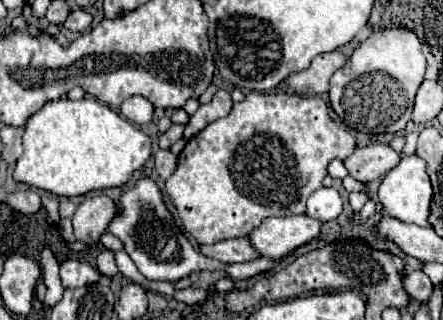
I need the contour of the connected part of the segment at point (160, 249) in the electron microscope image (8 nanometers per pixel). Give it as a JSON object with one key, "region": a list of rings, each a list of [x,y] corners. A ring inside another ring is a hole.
{"region":[[[141,178],[135,184],[135,188],[127,190],[121,196],[119,214],[111,222],[109,232],[113,236],[117,236],[119,240],[123,240],[125,252],[137,264],[139,272],[149,280],[177,282],[177,280],[189,276],[191,272],[199,272],[199,270],[209,270],[209,272],[225,270],[233,280],[241,280],[241,278],[251,278],[255,274],[267,272],[267,270],[271,270],[279,264],[277,260],[267,260],[267,258],[255,258],[255,260],[241,262],[241,264],[223,264],[219,260],[213,260],[213,258],[207,258],[207,256],[199,254],[191,246],[191,242],[183,236],[183,232],[175,226],[175,220],[169,214],[167,206],[163,204],[161,192],[159,192],[157,184],[151,178]]]}

